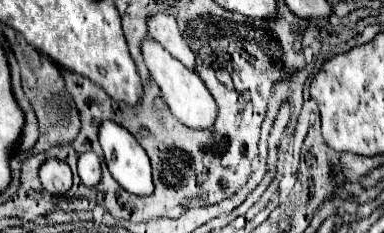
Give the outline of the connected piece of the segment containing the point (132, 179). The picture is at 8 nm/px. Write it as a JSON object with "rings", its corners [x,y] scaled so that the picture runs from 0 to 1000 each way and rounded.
{"rings":[[[273,519],[258,554],[258,605],[299,777],[346,837],[393,837],[404,811],[393,700],[357,597],[326,545]]]}

